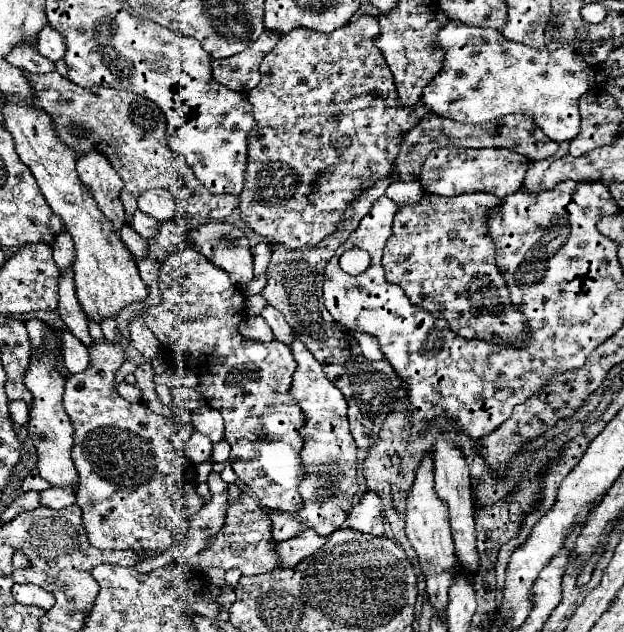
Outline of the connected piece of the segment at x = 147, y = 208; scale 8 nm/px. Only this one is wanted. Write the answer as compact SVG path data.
M151 189L139 197L139 209L157 221L171 221L177 211L175 197L165 189Z

